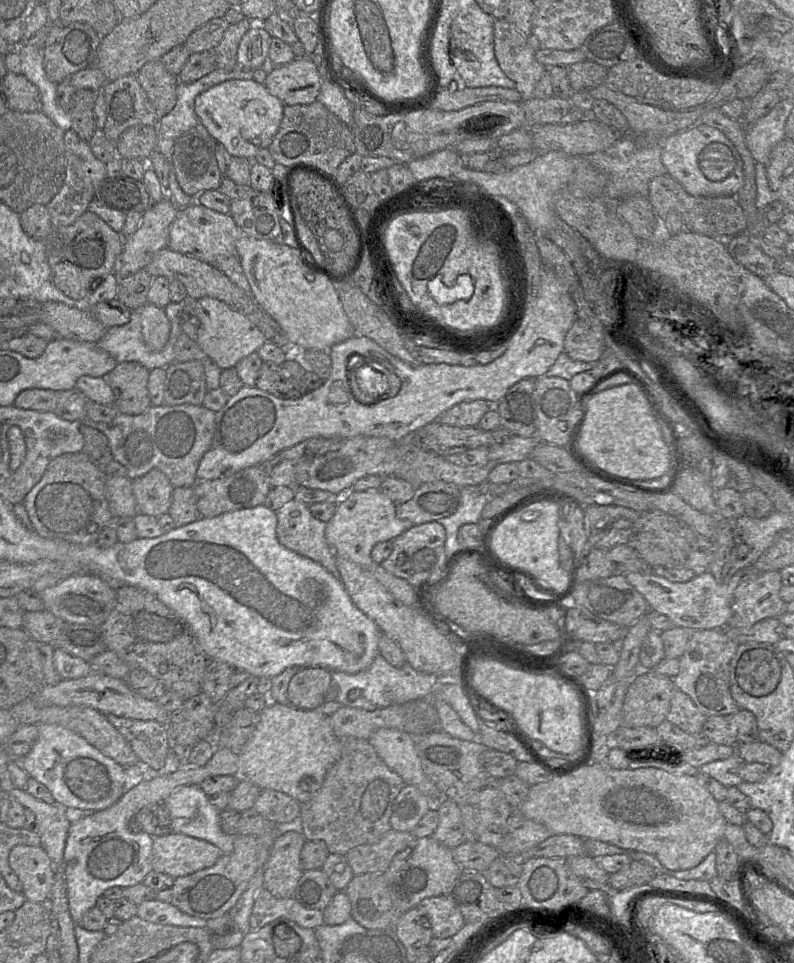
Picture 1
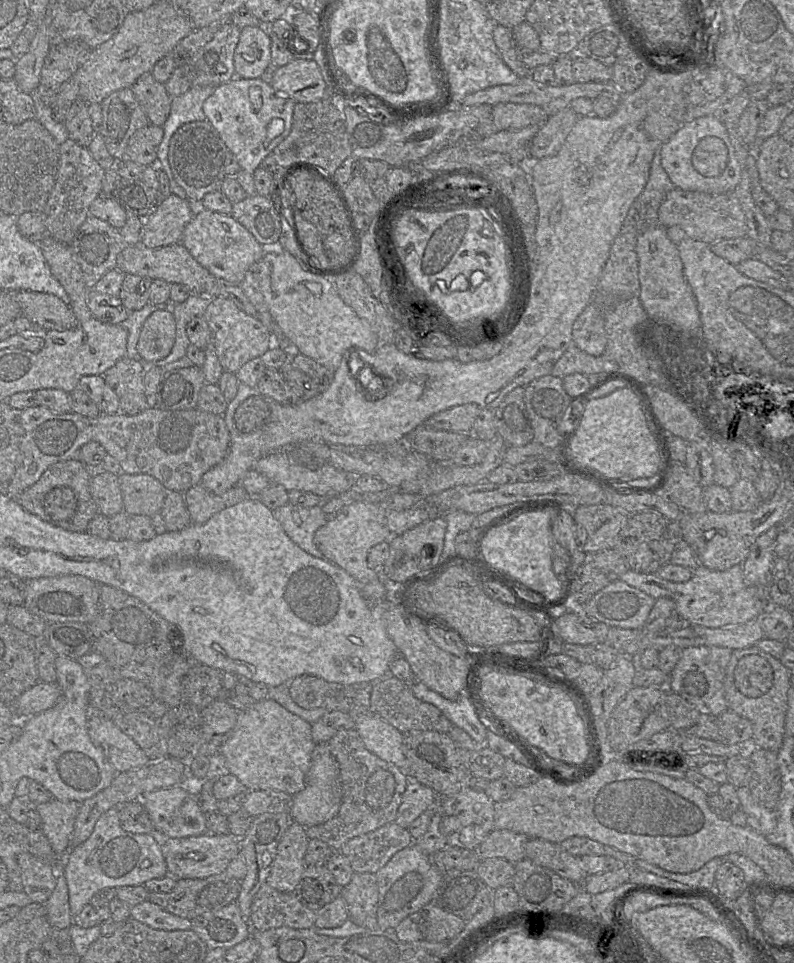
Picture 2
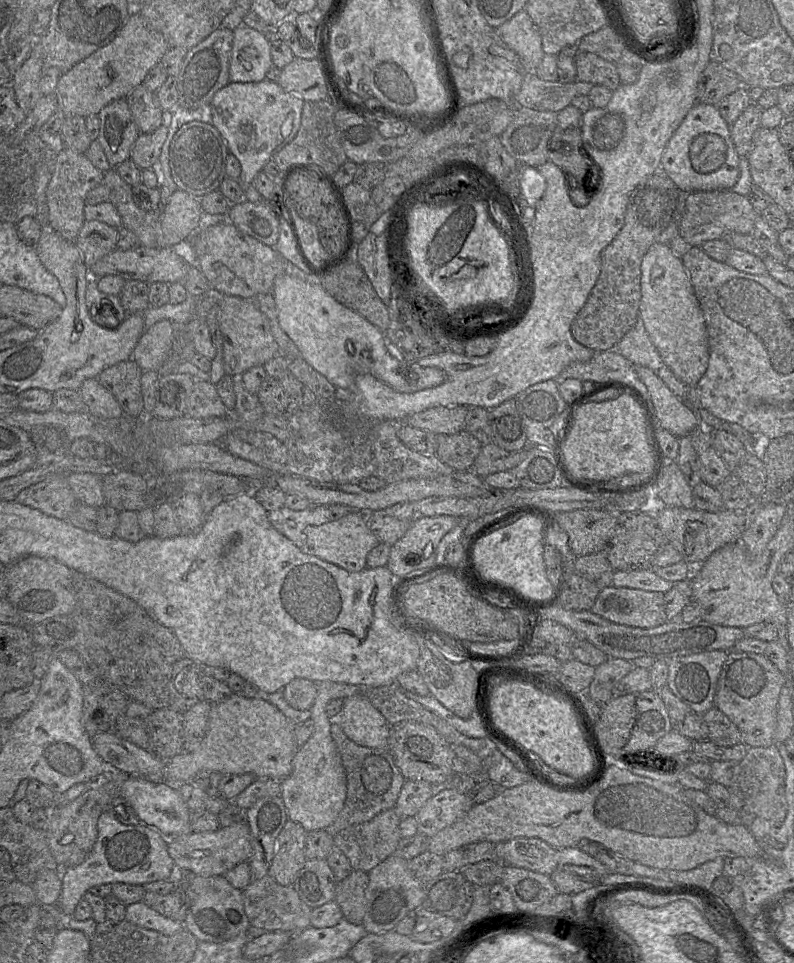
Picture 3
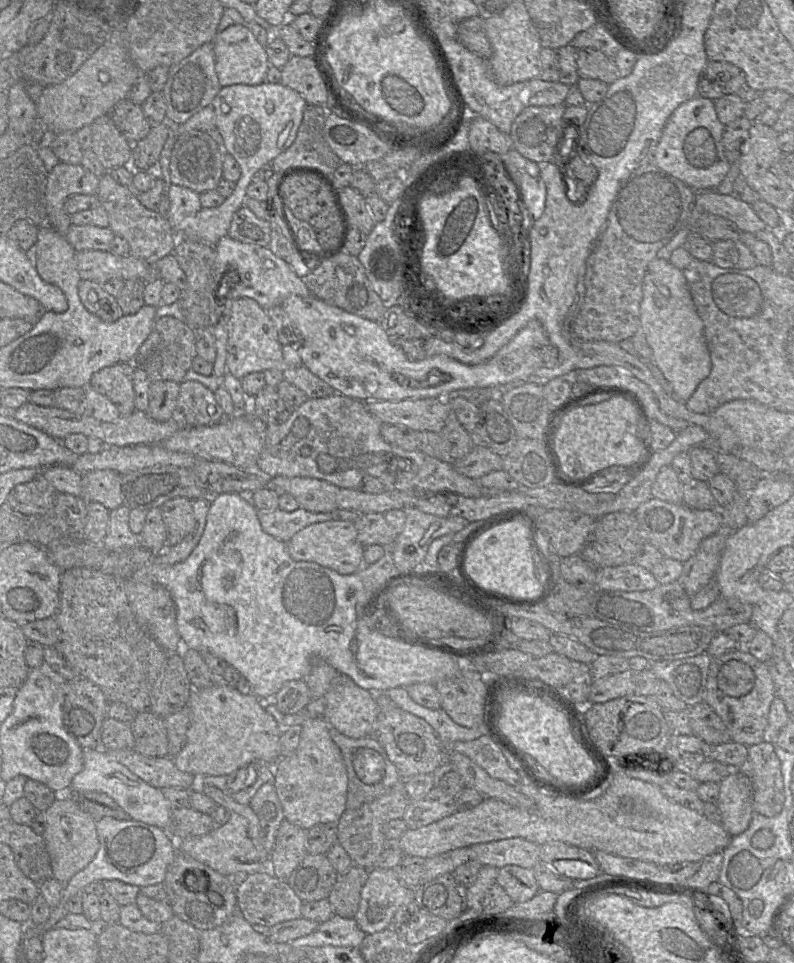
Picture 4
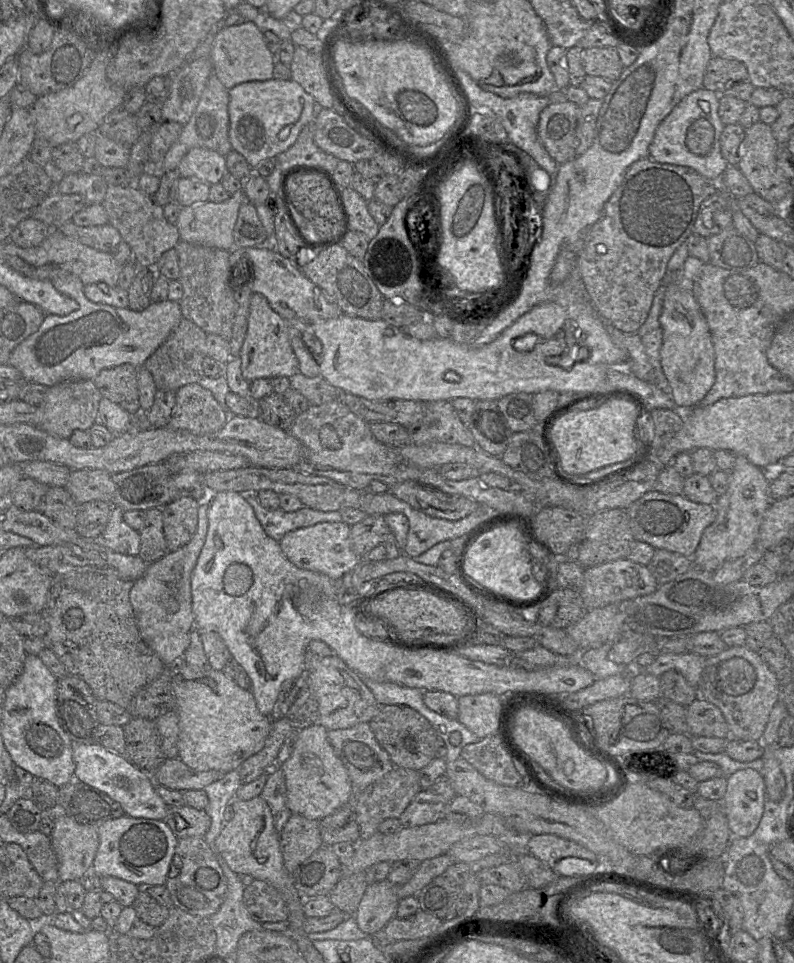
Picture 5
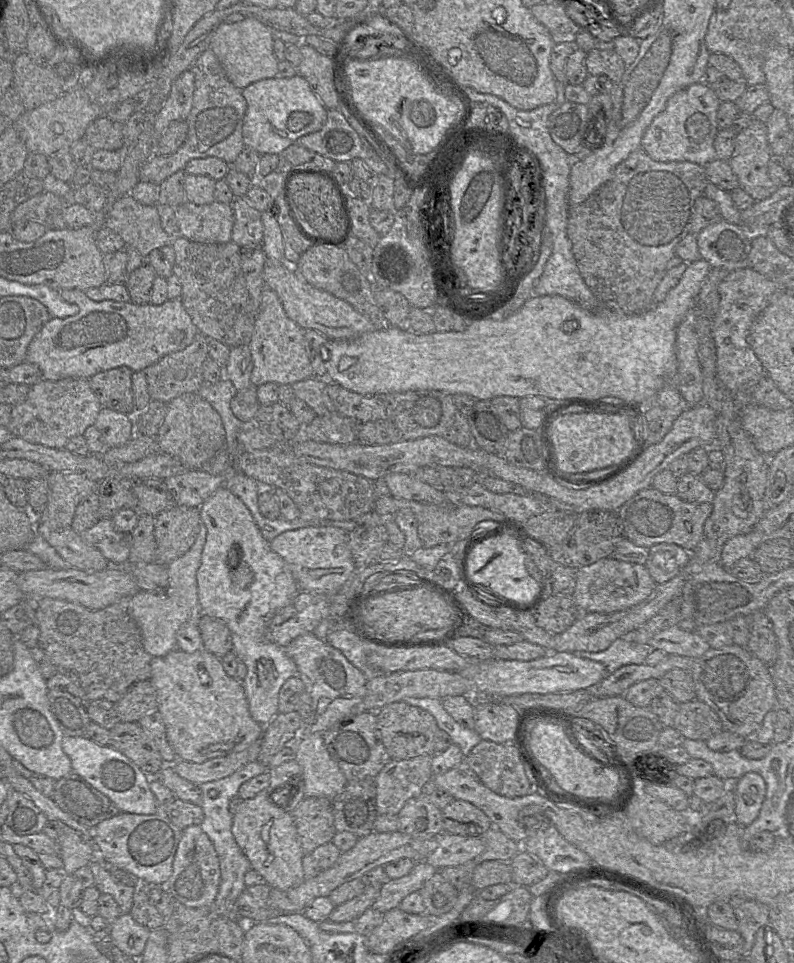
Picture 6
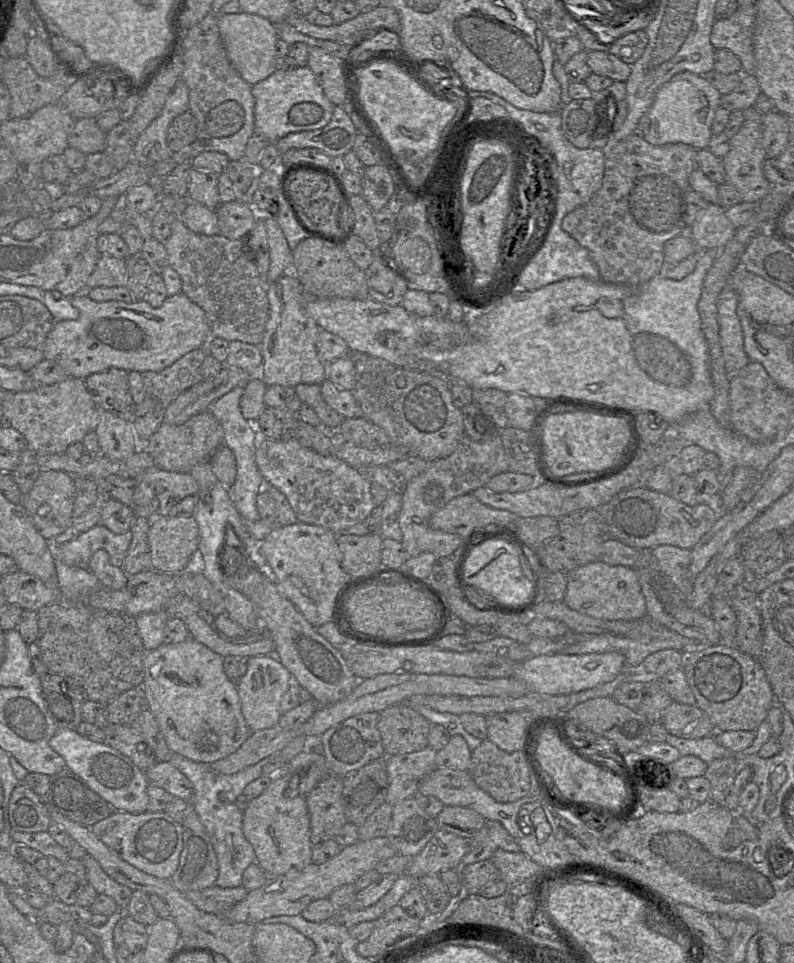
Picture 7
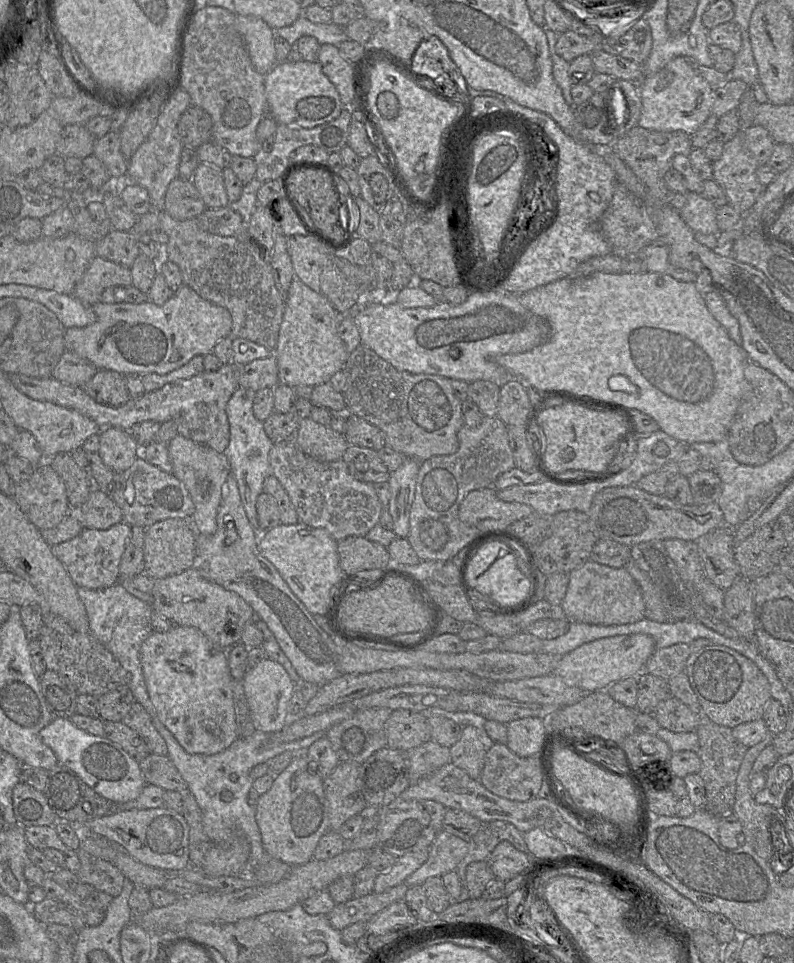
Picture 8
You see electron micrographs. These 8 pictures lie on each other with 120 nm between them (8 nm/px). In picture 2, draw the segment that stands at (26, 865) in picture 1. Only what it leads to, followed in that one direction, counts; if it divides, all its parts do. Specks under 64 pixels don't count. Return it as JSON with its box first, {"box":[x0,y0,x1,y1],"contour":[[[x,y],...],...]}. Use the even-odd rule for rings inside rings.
{"box":[17,852,56,904],"contour":[[[29,852],[20,853],[17,863],[23,891],[32,902],[45,904],[56,886],[53,864],[42,861]]]}

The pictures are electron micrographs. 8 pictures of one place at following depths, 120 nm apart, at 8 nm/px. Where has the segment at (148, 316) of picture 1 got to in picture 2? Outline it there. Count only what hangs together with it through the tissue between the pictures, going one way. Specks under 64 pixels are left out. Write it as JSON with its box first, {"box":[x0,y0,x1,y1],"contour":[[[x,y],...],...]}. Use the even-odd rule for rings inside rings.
{"box":[137,303,176,363],"contour":[[[172,303],[154,311],[144,322],[137,351],[141,362],[151,363],[166,358],[176,340],[175,318]]]}

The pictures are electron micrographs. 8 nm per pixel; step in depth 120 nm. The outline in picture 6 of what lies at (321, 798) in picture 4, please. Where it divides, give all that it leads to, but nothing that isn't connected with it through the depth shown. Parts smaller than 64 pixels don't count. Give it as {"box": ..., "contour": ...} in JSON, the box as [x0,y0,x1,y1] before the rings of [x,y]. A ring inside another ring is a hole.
{"box":[294,733,348,799],"contour":[[[322,733],[300,734],[294,759],[302,768],[305,797],[333,799],[348,783],[330,756]]]}

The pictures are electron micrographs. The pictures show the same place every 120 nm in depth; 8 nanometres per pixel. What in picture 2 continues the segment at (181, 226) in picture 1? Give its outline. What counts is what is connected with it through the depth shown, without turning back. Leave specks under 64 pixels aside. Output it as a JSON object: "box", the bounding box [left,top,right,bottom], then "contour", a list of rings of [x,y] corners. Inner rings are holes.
{"box":[181,209,265,285],"contour":[[[207,209],[193,216],[184,229],[181,244],[192,257],[214,277],[239,285],[246,272],[265,254],[265,248],[232,215],[224,215]]]}

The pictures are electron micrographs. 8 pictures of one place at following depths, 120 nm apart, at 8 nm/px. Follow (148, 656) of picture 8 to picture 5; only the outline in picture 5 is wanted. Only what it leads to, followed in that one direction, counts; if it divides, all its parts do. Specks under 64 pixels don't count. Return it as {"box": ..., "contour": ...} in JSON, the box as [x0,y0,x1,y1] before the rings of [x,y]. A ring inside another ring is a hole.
{"box":[168,659,271,771],"contour":[[[183,659],[168,666],[171,669],[171,685],[175,698],[175,711],[179,718],[178,758],[195,771],[237,770],[242,762],[259,752],[268,737],[271,718],[260,713],[252,692],[244,690],[222,671],[210,667],[197,668],[186,664]]]}

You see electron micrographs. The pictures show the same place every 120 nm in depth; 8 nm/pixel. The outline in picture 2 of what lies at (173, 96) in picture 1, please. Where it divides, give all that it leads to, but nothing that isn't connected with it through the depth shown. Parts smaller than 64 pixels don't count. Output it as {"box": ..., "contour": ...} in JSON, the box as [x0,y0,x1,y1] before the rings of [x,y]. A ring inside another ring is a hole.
{"box":[132,72,172,127],"contour":[[[146,72],[136,80],[132,90],[149,123],[162,127],[169,116],[172,102],[165,85],[156,81],[151,72]]]}

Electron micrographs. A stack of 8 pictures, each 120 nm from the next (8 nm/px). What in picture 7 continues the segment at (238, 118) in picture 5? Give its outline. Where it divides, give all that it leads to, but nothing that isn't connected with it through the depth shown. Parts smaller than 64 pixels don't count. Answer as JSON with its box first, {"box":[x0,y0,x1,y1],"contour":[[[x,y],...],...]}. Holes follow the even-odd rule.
{"box":[251,66,336,142],"contour":[[[308,66],[297,67],[292,71],[277,69],[269,77],[253,85],[251,92],[255,99],[254,132],[262,133],[269,142],[277,142],[289,133],[325,127],[336,107],[325,96]]]}

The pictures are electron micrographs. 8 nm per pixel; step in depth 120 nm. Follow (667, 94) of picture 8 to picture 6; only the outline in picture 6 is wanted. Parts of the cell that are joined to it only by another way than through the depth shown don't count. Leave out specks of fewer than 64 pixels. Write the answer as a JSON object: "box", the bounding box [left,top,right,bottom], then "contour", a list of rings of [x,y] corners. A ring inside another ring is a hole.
{"box":[641,81,720,166],"contour":[[[704,81],[678,91],[668,99],[663,111],[646,129],[641,148],[655,161],[688,161],[706,166],[716,159],[714,139],[719,131],[716,116],[720,104],[716,93]]]}

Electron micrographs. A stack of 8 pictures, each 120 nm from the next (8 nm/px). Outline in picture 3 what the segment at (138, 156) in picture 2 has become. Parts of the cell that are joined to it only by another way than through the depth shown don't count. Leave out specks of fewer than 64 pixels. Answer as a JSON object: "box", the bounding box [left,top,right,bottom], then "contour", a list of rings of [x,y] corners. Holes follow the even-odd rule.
{"box":[130,119,167,170],"contour":[[[167,119],[153,132],[140,133],[132,147],[130,159],[142,170],[151,169],[159,159],[167,134]]]}

